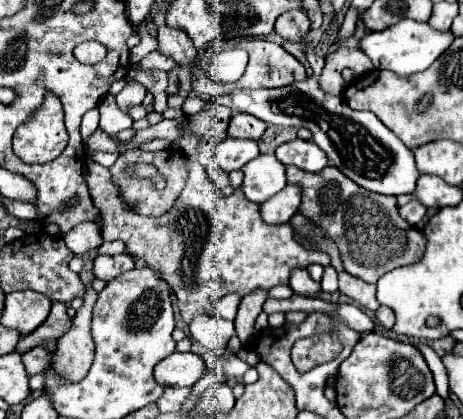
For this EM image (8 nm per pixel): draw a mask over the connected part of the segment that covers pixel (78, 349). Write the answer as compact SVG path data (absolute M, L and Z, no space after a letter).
M93 258L85 260L85 270L79 274L81 280L87 286L85 302L81 310L77 312L71 330L57 340L57 352L53 360L53 370L57 376L61 376L63 382L79 382L87 376L93 354L95 354L95 342L91 336L91 316L93 316L93 306L97 300L97 292L91 288L91 280L95 278L91 272L91 262Z

